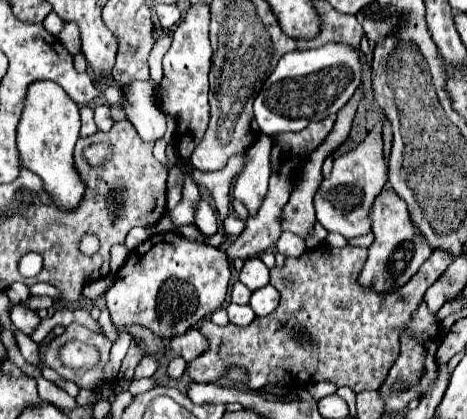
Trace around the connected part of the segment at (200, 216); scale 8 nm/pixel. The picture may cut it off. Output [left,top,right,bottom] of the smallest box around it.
[195,199,219,237]

